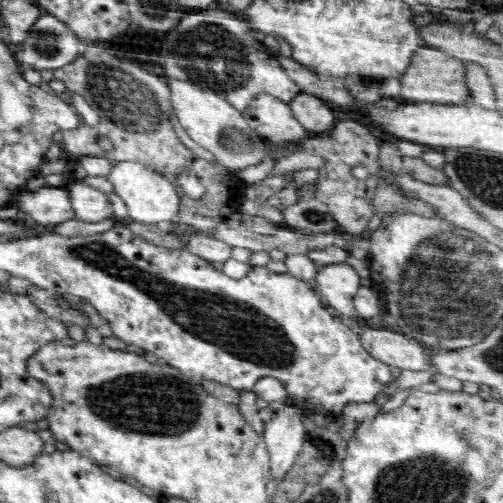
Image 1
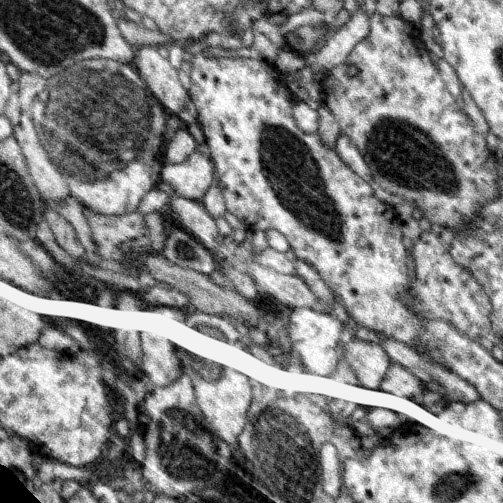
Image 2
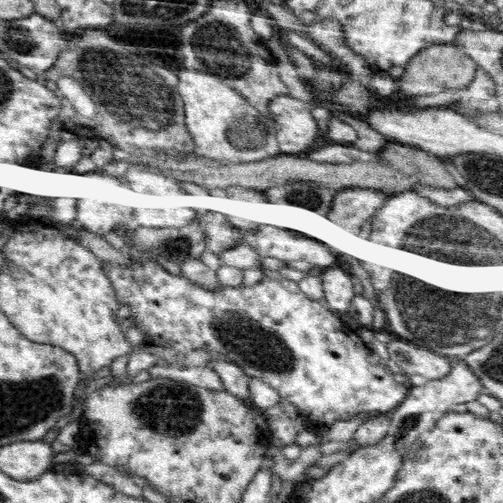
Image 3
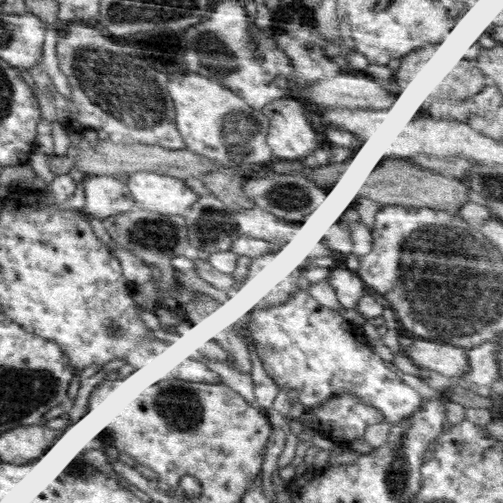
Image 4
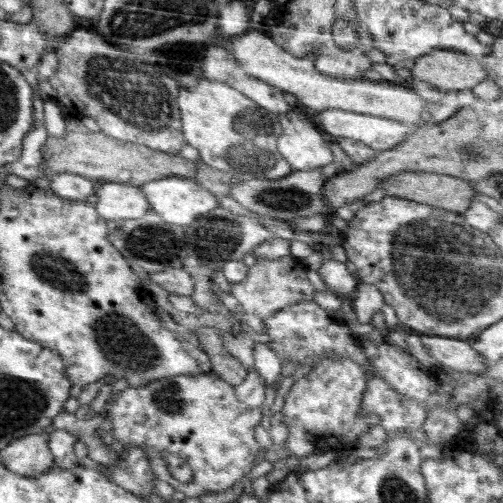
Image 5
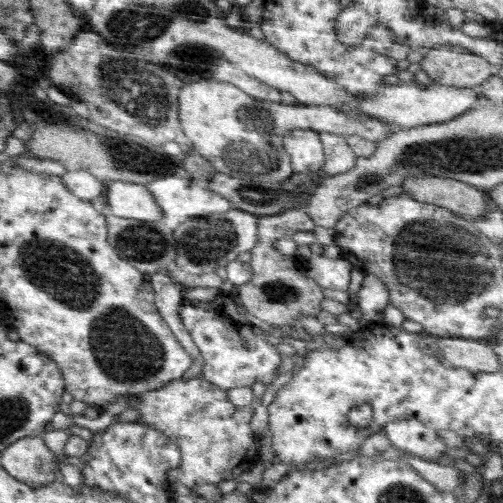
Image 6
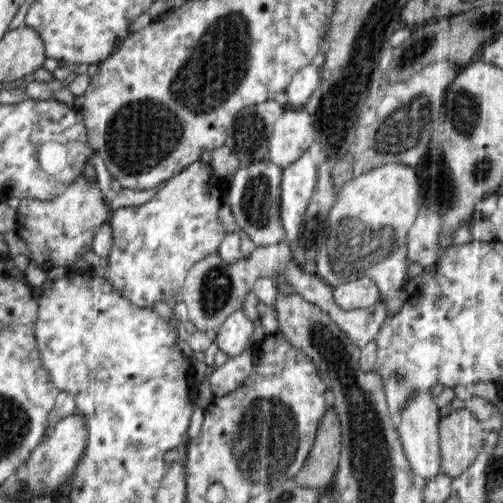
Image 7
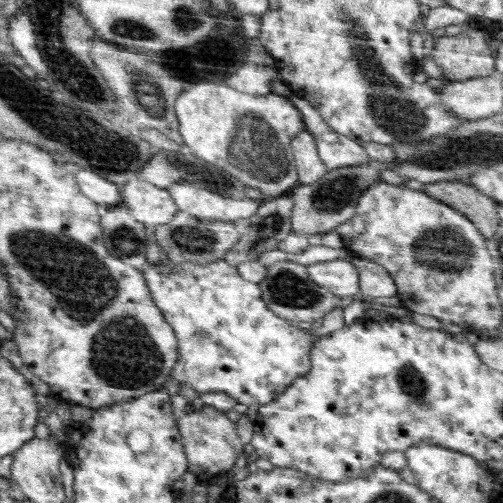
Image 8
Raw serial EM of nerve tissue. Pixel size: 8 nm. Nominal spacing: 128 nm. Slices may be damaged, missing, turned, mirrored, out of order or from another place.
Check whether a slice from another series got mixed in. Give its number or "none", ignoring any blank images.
none

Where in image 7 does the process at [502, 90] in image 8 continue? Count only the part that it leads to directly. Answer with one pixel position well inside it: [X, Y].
[417, 427]

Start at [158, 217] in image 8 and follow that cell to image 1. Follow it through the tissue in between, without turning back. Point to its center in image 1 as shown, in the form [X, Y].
[90, 205]

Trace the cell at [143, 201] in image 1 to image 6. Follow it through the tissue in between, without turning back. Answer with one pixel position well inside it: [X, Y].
[181, 199]

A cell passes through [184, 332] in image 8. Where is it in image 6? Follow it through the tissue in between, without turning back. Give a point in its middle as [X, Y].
[235, 355]

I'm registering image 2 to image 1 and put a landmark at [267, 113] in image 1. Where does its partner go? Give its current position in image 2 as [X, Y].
[169, 374]

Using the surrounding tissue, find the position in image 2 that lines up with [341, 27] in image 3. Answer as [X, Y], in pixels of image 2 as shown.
[66, 411]

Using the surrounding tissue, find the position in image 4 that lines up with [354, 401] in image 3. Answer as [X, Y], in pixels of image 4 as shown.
[360, 399]

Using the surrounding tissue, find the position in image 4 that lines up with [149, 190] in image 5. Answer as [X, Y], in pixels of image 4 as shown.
[141, 182]

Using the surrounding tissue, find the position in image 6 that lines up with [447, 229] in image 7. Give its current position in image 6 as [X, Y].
[247, 55]

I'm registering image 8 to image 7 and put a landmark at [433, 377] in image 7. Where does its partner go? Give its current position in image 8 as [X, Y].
[393, 82]

